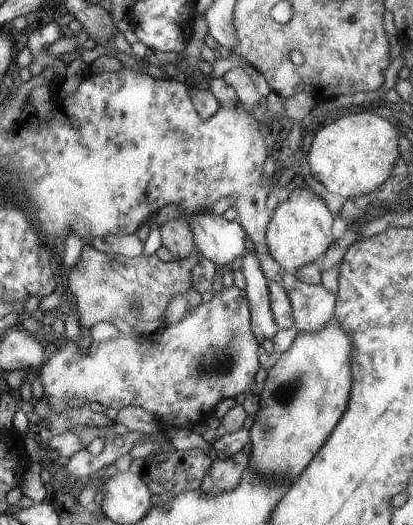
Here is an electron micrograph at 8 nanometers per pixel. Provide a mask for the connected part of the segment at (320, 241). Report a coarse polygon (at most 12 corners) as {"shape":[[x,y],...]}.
{"shape":[[312,190],[275,209],[267,246],[290,275],[333,244],[333,214]]}

